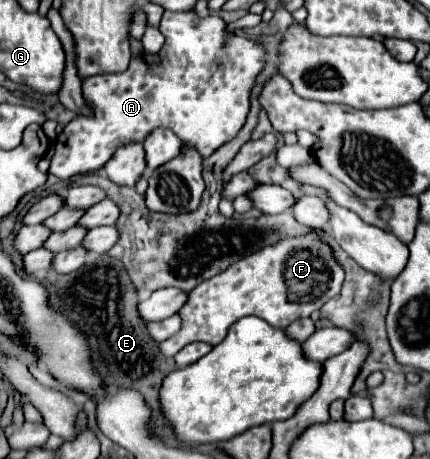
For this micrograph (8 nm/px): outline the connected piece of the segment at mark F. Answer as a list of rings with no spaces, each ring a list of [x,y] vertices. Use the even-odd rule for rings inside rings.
[[[315,234],[285,238],[275,246],[261,248],[245,256],[241,262],[231,264],[225,272],[201,282],[189,292],[187,304],[179,310],[183,328],[161,342],[165,356],[175,356],[191,342],[207,342],[217,346],[231,324],[243,316],[257,316],[275,328],[287,328],[297,318],[311,316],[327,300],[339,294],[343,282],[343,268],[335,262],[331,248]]]

